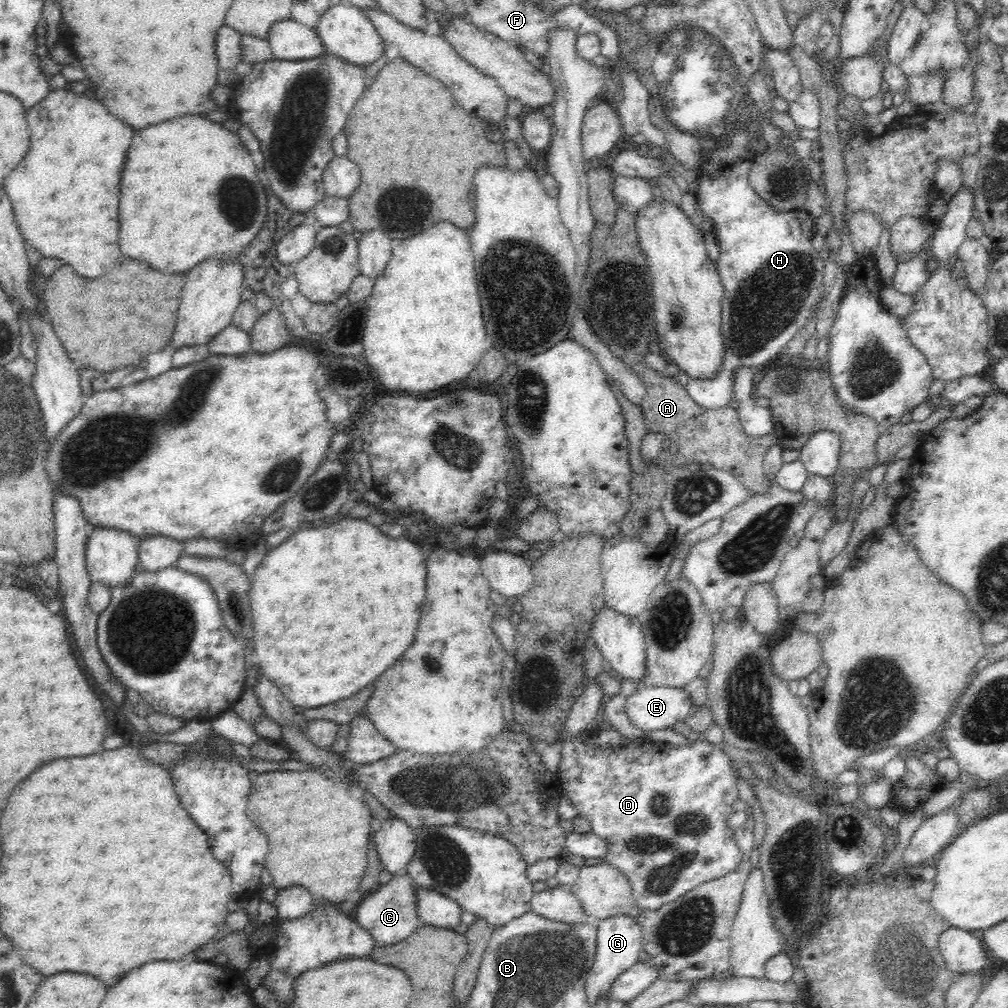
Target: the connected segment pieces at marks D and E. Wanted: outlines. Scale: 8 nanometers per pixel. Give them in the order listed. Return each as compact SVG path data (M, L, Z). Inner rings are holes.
M605 720L603 726L595 733L588 735L586 732L584 730L578 738L574 738L574 740L559 746L562 749L562 761L560 773L558 774L558 788L562 795L572 801L578 815L590 822L591 832L608 841L608 854L606 854L604 861L609 862L628 877L633 898L639 908L646 910L660 908L660 906L680 898L682 894L688 893L688 890L693 890L696 886L700 886L702 882L714 880L728 874L740 864L741 852L736 846L735 834L726 827L728 816L733 814L732 804L739 800L740 796L736 777L733 774L732 760L728 758L722 748L710 745L703 737L699 738L693 745L685 748L673 748L665 743L652 742L645 736L627 739L620 735L614 727L606 723Z
M641 683L625 702L630 724L645 734L672 726L693 709L692 700L684 690L667 686L648 687Z

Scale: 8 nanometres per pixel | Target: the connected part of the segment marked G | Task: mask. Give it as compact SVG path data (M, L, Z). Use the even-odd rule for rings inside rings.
M629 913L617 914L601 921L595 921L597 934L597 947L595 959L591 966L586 980L586 993L588 993L588 1003L594 1006L594 1002L600 992L608 992L611 982L620 976L628 968L632 968L638 963L638 956L643 947L642 926L638 923L637 917Z

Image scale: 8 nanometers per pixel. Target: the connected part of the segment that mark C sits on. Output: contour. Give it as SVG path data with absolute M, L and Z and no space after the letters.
M405 874L394 875L386 885L380 885L376 892L364 896L354 908L357 925L364 929L374 941L375 946L392 946L408 938L419 926L420 919L416 916L416 889L413 880Z

